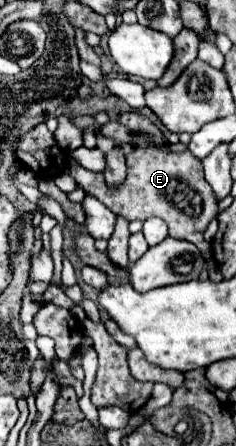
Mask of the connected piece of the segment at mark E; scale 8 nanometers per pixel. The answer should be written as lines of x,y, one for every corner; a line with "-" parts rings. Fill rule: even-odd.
153,148
131,150
127,154
127,178
119,186
107,186
101,172
85,170
73,158
67,160
67,172
75,178
77,186
83,188
85,194
95,196
99,202
103,202
117,216
123,216
127,222
145,222
147,218
157,216
167,222
171,238
191,242
201,250
205,260
211,258
211,254
207,254
209,244
203,240
203,230
217,216
217,202
203,176
203,164
193,158
189,150
181,154
161,152

